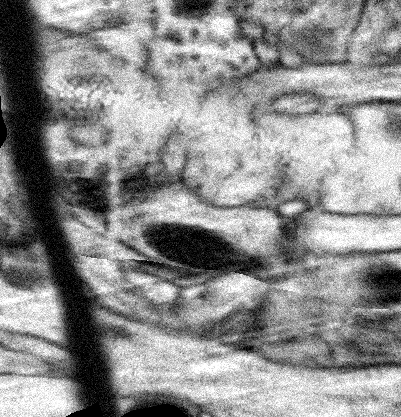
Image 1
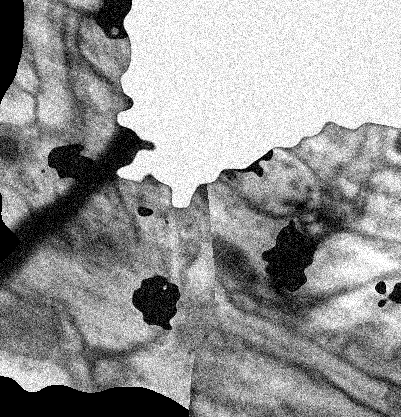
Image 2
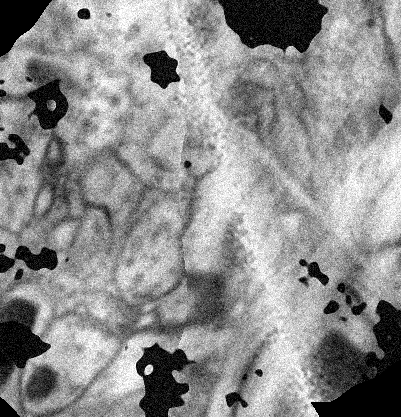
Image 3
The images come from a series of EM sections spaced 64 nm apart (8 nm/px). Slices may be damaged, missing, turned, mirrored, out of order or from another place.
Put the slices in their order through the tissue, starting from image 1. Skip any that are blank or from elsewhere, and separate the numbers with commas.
1, 3, 2

